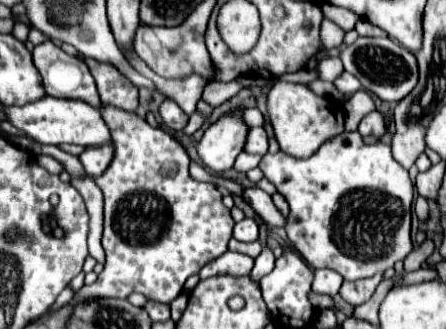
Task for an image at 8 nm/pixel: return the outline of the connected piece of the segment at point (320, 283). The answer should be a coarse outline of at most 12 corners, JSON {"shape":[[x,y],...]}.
{"shape":[[328,268],[314,272],[312,290],[336,296],[342,276]]}

